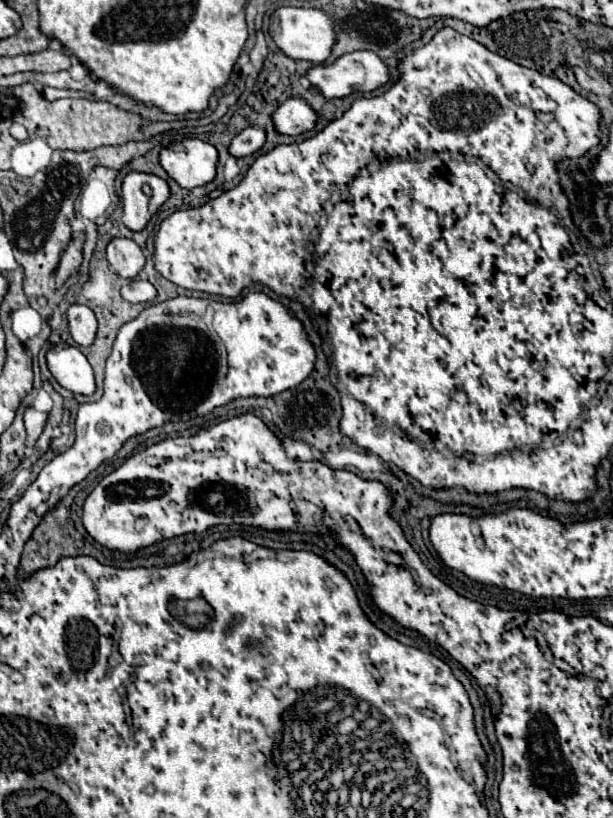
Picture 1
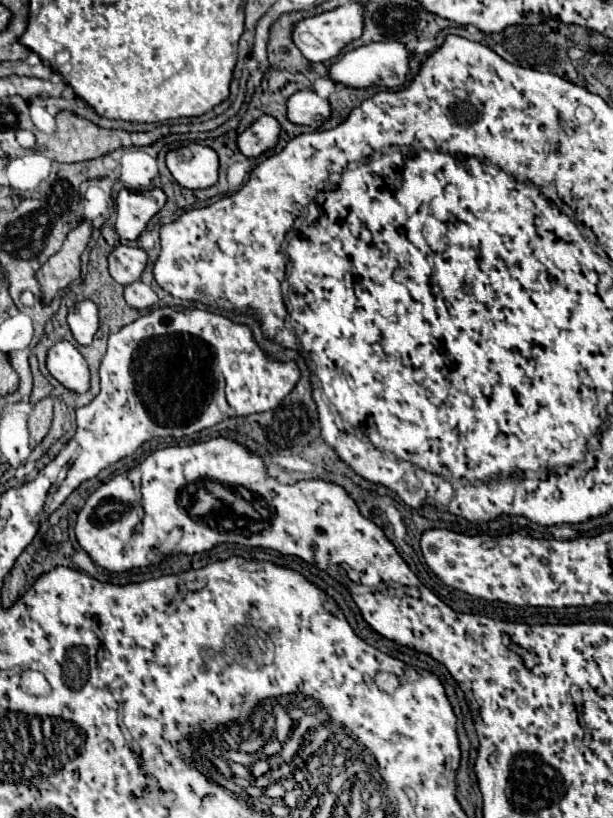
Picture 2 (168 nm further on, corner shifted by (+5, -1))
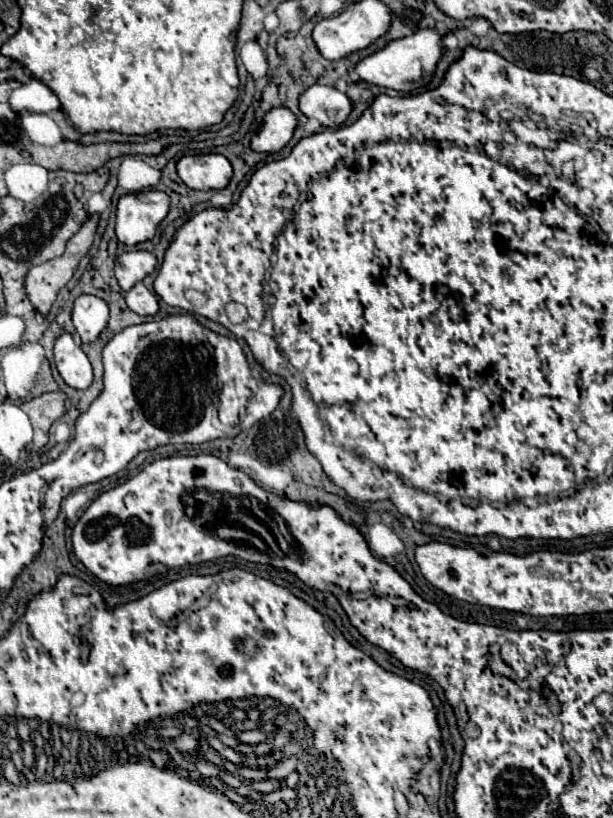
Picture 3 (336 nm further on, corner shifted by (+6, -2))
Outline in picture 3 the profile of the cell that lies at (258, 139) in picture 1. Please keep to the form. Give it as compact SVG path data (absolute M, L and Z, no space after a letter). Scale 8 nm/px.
M275 107L265 115L261 129L253 135L251 149L259 153L279 151L291 141L295 127L297 127L295 113L287 107Z

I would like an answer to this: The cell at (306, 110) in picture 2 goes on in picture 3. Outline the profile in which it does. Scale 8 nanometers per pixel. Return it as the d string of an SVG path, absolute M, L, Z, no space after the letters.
M313 85L299 99L301 111L325 127L339 127L349 117L351 99L333 85Z

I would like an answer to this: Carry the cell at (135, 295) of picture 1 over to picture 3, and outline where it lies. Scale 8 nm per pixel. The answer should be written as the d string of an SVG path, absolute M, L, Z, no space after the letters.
M137 283L133 289L129 289L125 293L125 301L127 301L127 307L131 311L135 311L137 315L153 317L159 311L157 297L143 283Z

